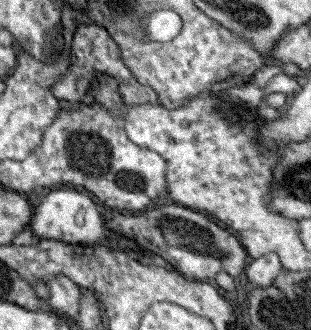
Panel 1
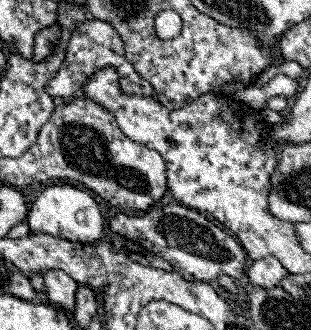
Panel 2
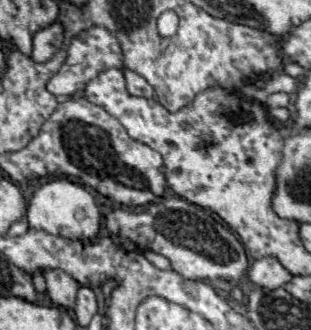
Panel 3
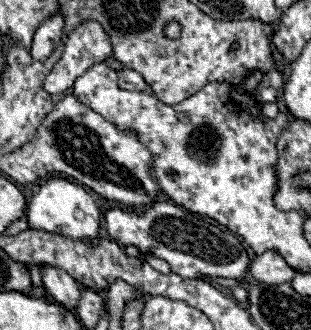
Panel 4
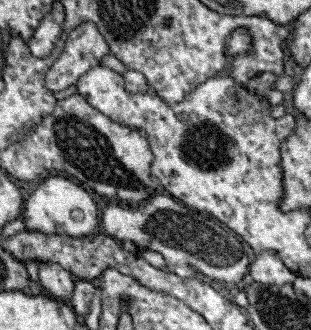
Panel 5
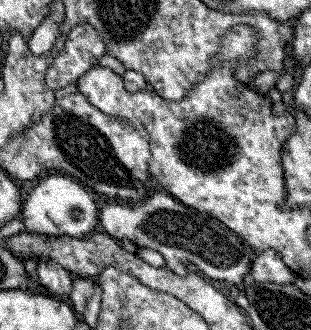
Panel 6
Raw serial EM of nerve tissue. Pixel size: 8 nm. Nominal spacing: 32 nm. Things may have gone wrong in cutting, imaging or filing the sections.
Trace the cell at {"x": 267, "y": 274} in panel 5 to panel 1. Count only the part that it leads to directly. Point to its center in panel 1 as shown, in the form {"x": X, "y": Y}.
{"x": 263, "y": 272}

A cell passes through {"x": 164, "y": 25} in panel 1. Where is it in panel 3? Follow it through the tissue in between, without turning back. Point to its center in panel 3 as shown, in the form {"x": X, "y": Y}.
{"x": 168, "y": 24}

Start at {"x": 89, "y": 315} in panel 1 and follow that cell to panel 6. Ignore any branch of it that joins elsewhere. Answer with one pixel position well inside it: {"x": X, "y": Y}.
{"x": 83, "y": 288}

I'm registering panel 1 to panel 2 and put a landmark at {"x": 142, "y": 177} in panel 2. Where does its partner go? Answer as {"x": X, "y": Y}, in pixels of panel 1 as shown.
{"x": 140, "y": 178}

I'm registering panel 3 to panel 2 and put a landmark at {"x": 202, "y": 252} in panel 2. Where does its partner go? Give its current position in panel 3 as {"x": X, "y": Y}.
{"x": 204, "y": 250}

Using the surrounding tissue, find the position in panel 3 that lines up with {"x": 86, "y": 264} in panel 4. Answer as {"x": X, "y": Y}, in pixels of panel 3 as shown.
{"x": 82, "y": 260}

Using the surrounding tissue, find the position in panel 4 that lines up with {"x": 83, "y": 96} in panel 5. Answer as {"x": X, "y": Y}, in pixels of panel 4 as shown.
{"x": 77, "y": 95}

